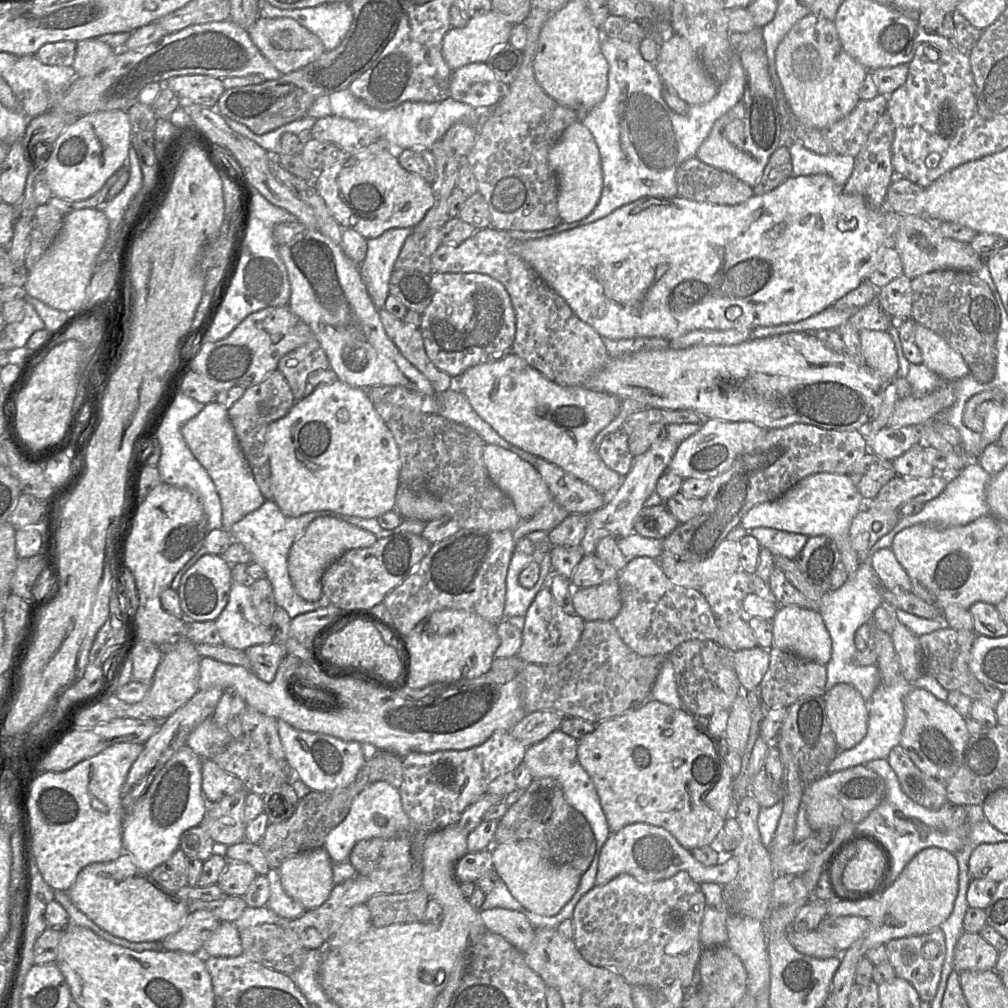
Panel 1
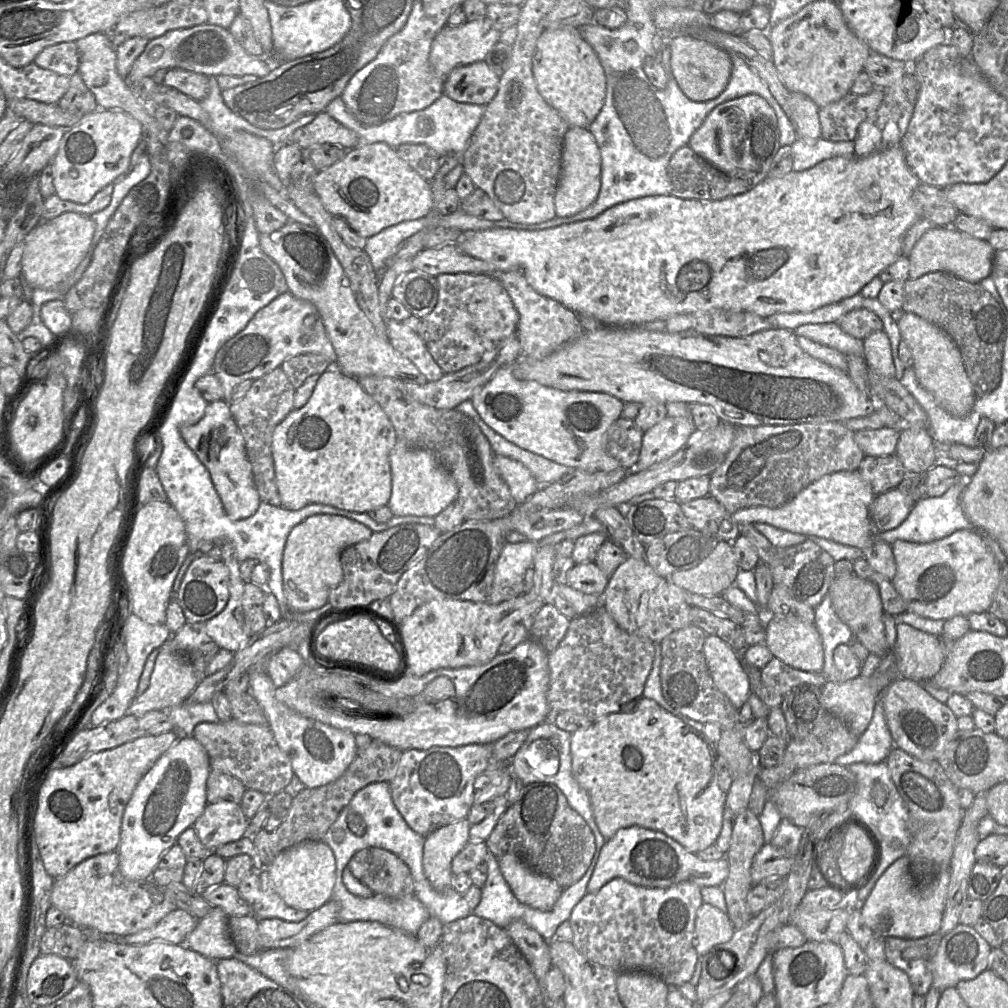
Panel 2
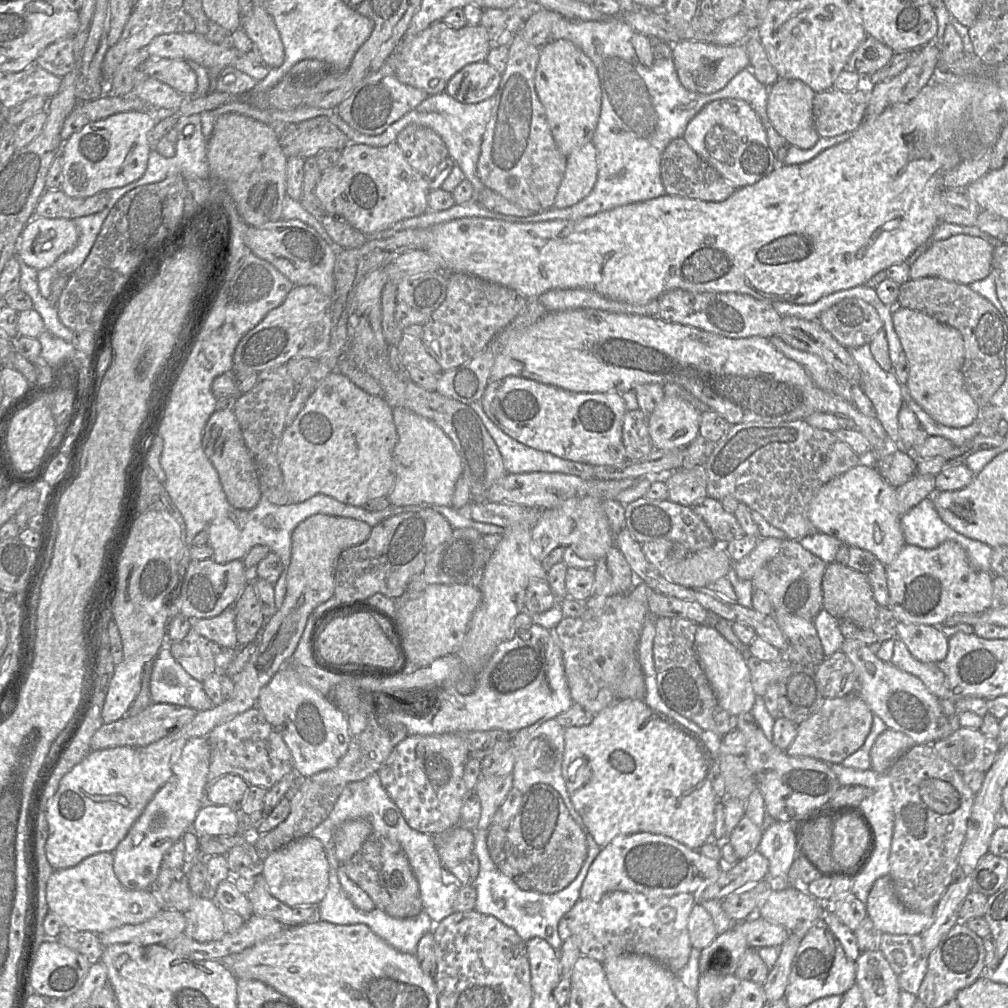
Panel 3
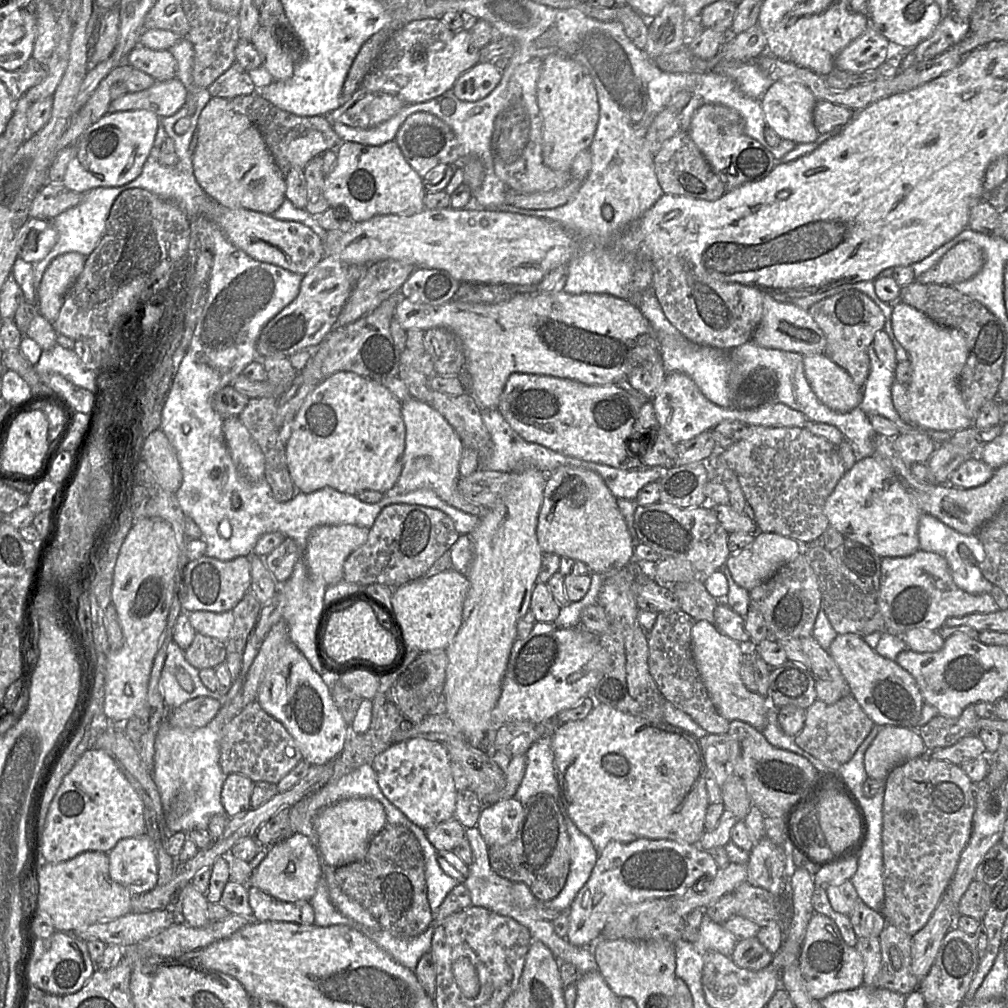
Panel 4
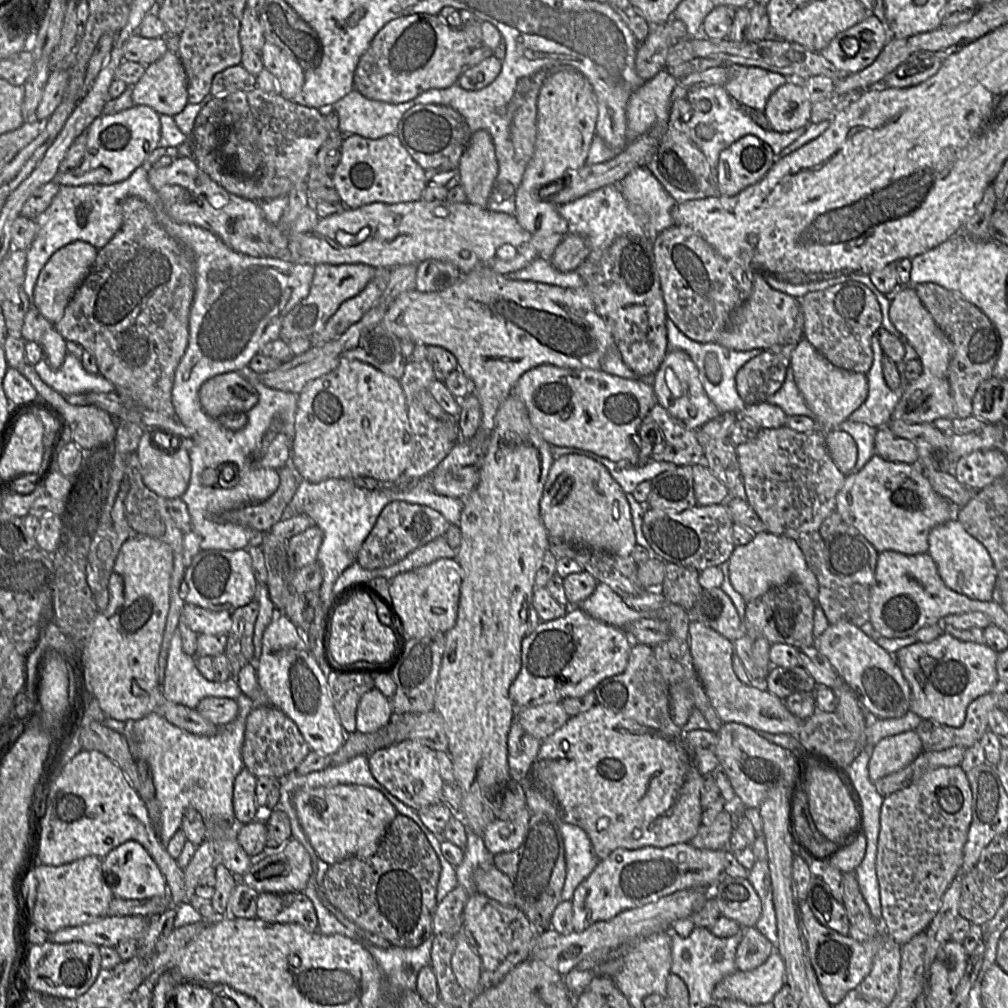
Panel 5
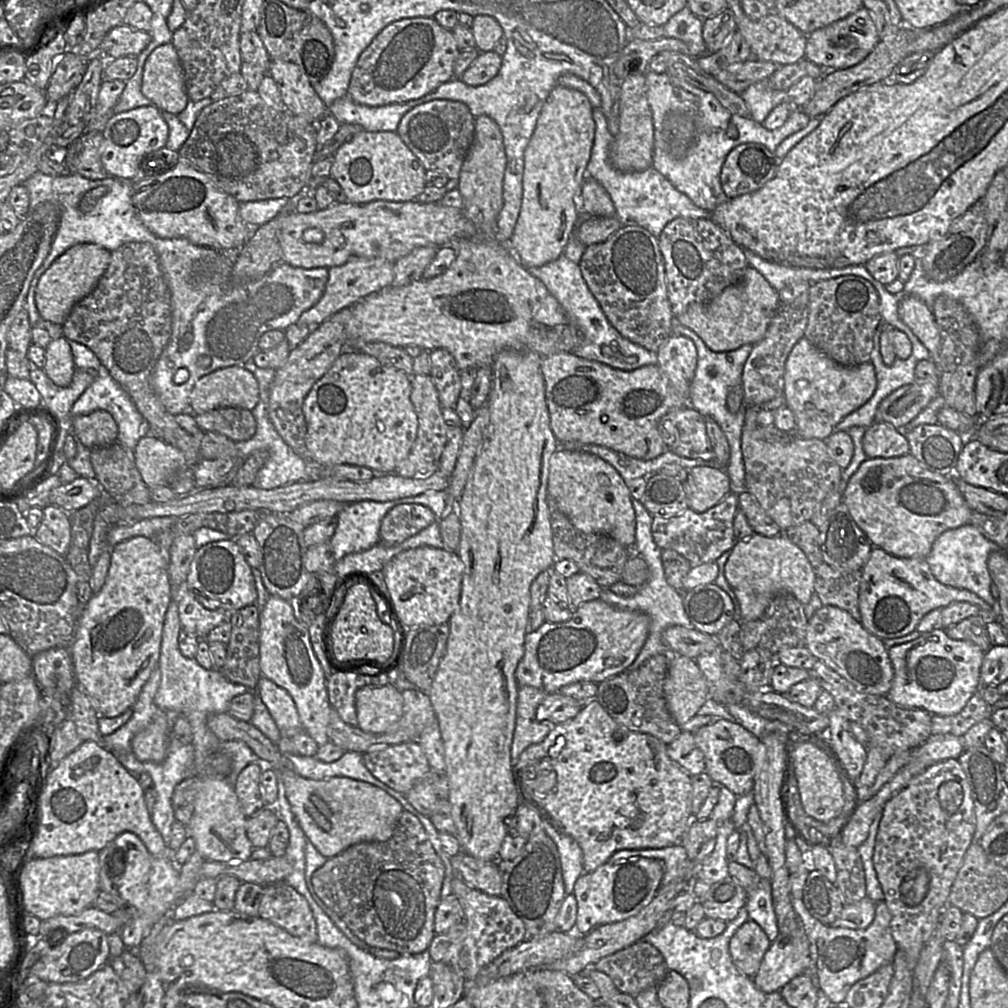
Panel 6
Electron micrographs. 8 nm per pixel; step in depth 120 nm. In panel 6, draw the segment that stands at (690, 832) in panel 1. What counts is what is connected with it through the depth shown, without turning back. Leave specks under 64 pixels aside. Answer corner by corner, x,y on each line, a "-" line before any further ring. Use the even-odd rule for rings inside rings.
595,697
593,701
584,704
575,717
553,726
542,742
527,747
521,753
519,757
521,761
517,764
517,776
521,778
525,777
532,783
538,777
540,777
541,781
541,783
535,784
535,795
538,800
527,799
524,791
521,790
523,800
530,802
535,807
542,820
547,821
558,832
570,836
579,844
583,852
583,868
586,873
596,870
619,850
660,849
680,844
684,832
693,820
691,813
691,775
686,773
676,762
668,757
666,752
667,744
650,734
633,731
627,731
625,736
620,741
617,741
613,735
620,729
621,726
612,719
-
548,773
549,776
546,777
-
551,783
552,788
547,791
546,787
551,785

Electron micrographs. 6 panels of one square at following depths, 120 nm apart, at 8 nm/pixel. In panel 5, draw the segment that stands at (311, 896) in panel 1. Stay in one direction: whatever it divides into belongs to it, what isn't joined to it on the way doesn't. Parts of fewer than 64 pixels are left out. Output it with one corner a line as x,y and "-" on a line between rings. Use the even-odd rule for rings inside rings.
290,838
281,848
269,848
269,855
253,864
241,876
241,883
246,884
258,893
303,892
312,874
311,859
300,842

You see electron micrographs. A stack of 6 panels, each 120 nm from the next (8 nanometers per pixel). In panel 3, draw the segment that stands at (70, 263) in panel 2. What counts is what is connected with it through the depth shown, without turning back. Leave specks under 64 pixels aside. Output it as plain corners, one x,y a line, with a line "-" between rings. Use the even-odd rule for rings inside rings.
34,216
20,235
18,257
28,266
41,270
72,250
78,238
72,220

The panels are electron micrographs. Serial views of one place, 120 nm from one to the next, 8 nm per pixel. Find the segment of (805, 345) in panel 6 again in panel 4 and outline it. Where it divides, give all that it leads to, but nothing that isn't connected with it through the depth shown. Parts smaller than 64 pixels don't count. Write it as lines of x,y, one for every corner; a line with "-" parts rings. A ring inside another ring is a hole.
810,354
803,358
806,379
821,403
829,409
847,413
859,407
863,398
863,387
859,387
852,377
824,354

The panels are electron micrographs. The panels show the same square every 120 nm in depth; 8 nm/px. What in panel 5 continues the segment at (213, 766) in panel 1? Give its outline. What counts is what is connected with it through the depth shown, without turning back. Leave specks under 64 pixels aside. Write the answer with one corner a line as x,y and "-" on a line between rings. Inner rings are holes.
245,767
234,781
233,811
239,824
262,818
256,803
256,782
257,778

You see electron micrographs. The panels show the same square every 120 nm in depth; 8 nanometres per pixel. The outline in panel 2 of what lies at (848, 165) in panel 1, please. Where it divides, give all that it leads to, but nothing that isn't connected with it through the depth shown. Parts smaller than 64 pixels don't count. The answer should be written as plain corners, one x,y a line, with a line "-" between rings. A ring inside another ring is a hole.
797,138
791,144
793,153
792,171
807,170
819,162
836,157
854,156
854,141
829,141
823,138
817,140
803,140

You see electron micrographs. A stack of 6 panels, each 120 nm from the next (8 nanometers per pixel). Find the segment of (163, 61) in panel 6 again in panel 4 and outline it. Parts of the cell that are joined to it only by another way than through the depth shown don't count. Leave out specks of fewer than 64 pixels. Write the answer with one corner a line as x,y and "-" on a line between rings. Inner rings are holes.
176,77
156,81
151,87
140,92
127,92
112,100
108,112
148,110
158,117
175,114
186,102
187,89

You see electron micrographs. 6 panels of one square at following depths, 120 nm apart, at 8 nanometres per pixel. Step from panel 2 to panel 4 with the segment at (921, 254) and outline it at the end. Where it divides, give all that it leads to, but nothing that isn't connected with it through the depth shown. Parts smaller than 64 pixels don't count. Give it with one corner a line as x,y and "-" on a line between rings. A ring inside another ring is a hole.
961,241
951,247
940,261
918,276
919,283
954,285
973,278
985,262
983,250
973,242

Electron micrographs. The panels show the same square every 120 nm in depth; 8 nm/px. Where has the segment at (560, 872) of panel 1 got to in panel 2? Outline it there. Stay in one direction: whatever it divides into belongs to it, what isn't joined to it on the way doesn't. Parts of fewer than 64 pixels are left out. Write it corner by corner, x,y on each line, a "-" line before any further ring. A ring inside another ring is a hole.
516,854
497,859
504,879
521,903
540,911
554,907
563,891
555,880
533,871

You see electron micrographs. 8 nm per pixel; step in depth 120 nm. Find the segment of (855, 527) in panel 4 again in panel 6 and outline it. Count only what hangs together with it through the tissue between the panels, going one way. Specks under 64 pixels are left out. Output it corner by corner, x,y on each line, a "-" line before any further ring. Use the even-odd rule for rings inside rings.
908,453
903,456
893,457
893,458
867,458
859,466
858,470
851,476
849,481
844,485
842,489
842,501
848,507
848,510
857,523
857,525
865,532
870,542
874,547
879,547
885,550
887,553
903,558
913,558
913,557
922,557
926,558
930,553
932,546
937,539
937,537
942,534
944,531
949,529
958,528
962,525
970,523
973,510
967,504
966,500
959,491
956,482
954,480
954,475
943,475
937,472
934,472
924,465
922,465
911,453

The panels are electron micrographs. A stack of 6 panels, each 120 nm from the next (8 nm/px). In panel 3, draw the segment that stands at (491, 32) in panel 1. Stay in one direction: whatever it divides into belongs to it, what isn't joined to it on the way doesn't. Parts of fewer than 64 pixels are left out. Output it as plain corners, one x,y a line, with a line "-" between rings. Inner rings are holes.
438,21
415,35
407,44
401,41
388,61
400,82
435,95
445,92
449,80
463,67
485,61
492,46
486,29
480,24
454,29

